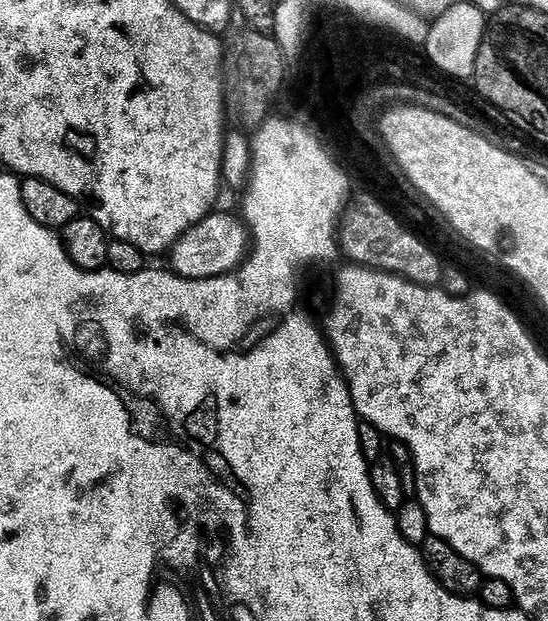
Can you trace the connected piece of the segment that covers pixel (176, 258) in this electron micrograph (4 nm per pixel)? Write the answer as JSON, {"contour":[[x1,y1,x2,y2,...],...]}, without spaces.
{"contour":[[216,211,194,224,169,253,170,271,186,280,204,280,214,276,223,276,226,272,234,272,248,259,249,229,238,215,226,216]]}

